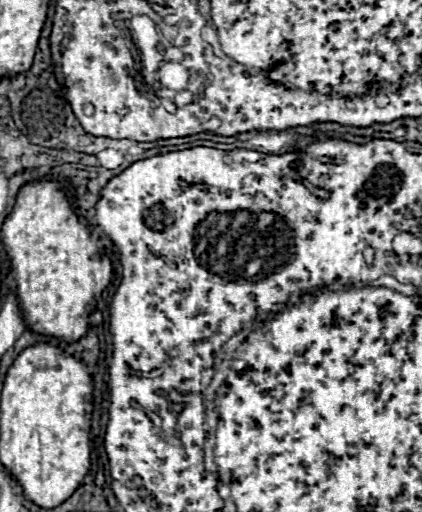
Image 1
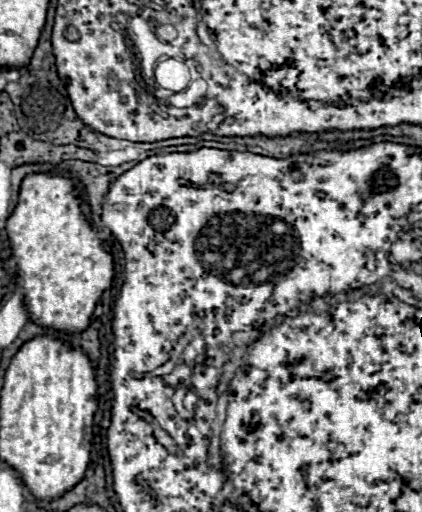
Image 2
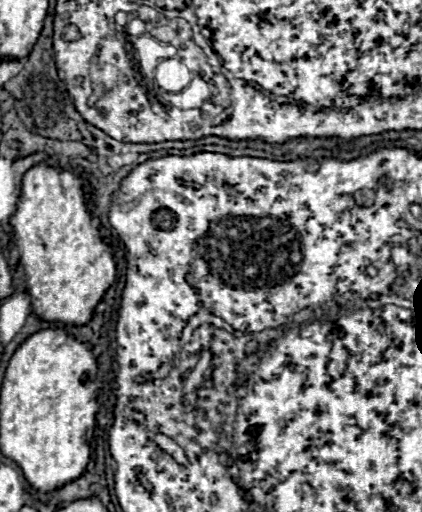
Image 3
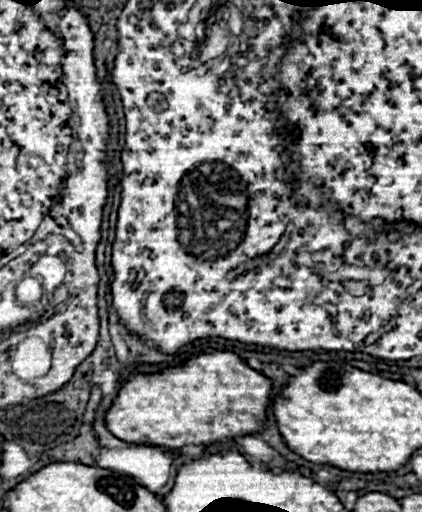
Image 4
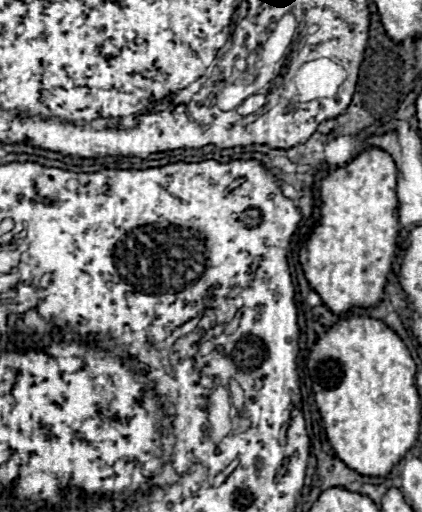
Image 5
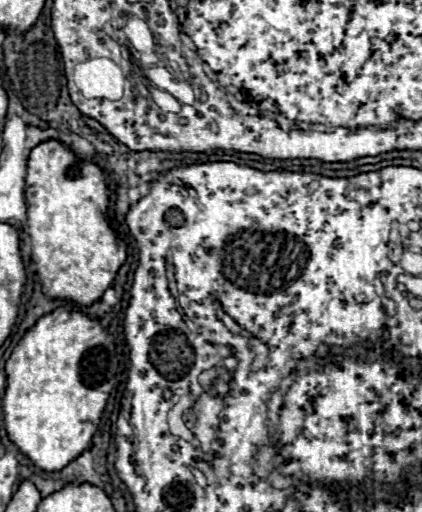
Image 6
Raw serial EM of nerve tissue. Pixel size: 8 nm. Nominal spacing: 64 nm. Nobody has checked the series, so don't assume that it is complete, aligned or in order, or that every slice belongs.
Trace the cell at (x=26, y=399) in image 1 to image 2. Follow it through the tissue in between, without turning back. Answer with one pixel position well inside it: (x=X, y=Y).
(x=48, y=397)

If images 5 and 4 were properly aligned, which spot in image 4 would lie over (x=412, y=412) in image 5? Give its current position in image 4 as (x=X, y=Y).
(x=362, y=461)

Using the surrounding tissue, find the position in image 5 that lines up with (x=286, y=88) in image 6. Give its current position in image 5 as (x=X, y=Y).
(x=135, y=88)

